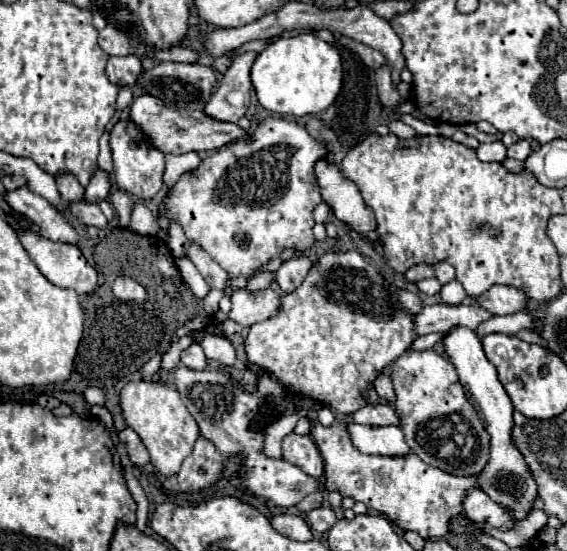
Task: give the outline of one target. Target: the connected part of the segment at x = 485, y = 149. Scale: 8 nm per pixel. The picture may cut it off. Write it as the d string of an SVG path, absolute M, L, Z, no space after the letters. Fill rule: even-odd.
M495 140L489 144L479 144L479 148L475 150L475 154L481 162L503 162L505 152L507 152L507 148L503 146L501 140Z

